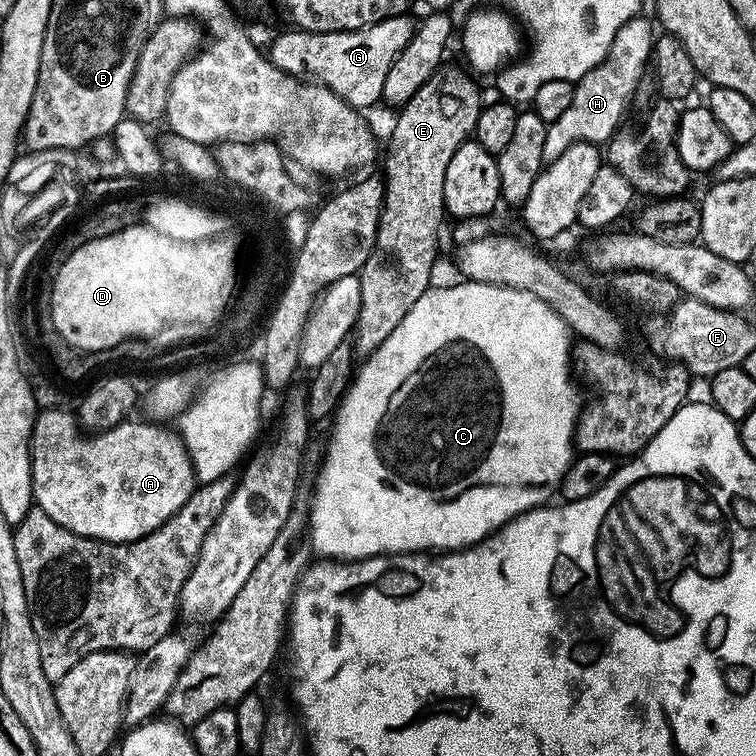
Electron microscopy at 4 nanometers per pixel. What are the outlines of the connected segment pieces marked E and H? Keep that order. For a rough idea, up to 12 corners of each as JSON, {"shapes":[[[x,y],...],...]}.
{"shapes":[[[441,67],[399,109],[376,245],[358,275],[357,357],[426,294],[446,166],[480,88]],[[630,18],[546,130],[545,161],[607,145],[652,58],[653,21]]]}

